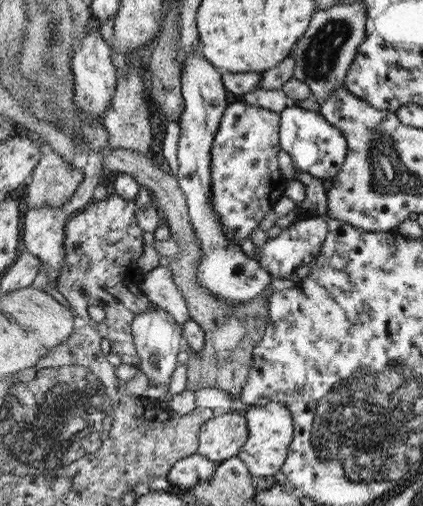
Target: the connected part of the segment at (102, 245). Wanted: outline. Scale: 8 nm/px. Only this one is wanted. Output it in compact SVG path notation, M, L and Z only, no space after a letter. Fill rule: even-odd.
M115 193L93 202L75 214L66 226L67 266L58 286L58 291L80 316L99 330L105 341L112 342L111 351L114 354L127 364L140 366L143 365L143 358L136 346L132 324L139 314L160 307L139 288L143 280L139 260L145 254L145 231L139 223L137 201ZM91 306L103 308L108 313L104 321L95 322L89 317Z

